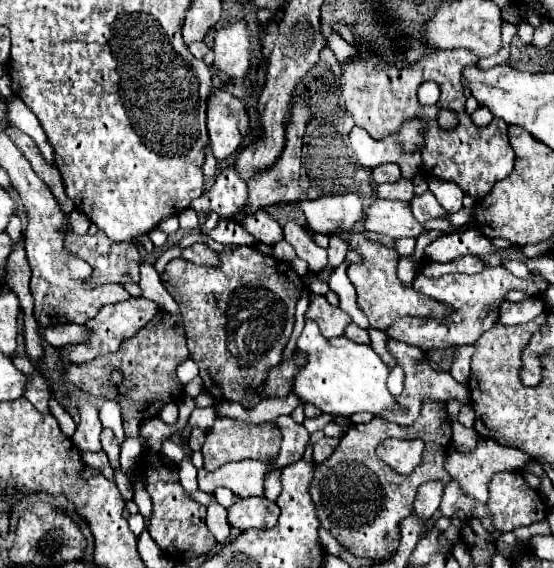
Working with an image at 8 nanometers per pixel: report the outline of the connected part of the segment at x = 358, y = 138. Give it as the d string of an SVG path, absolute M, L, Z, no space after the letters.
M406 120L400 132L396 132L396 136L388 136L384 140L374 140L368 136L364 128L354 126L350 130L350 144L362 166L376 168L380 164L398 164L402 177L412 179L416 172L420 172L420 148L424 146L424 120Z

